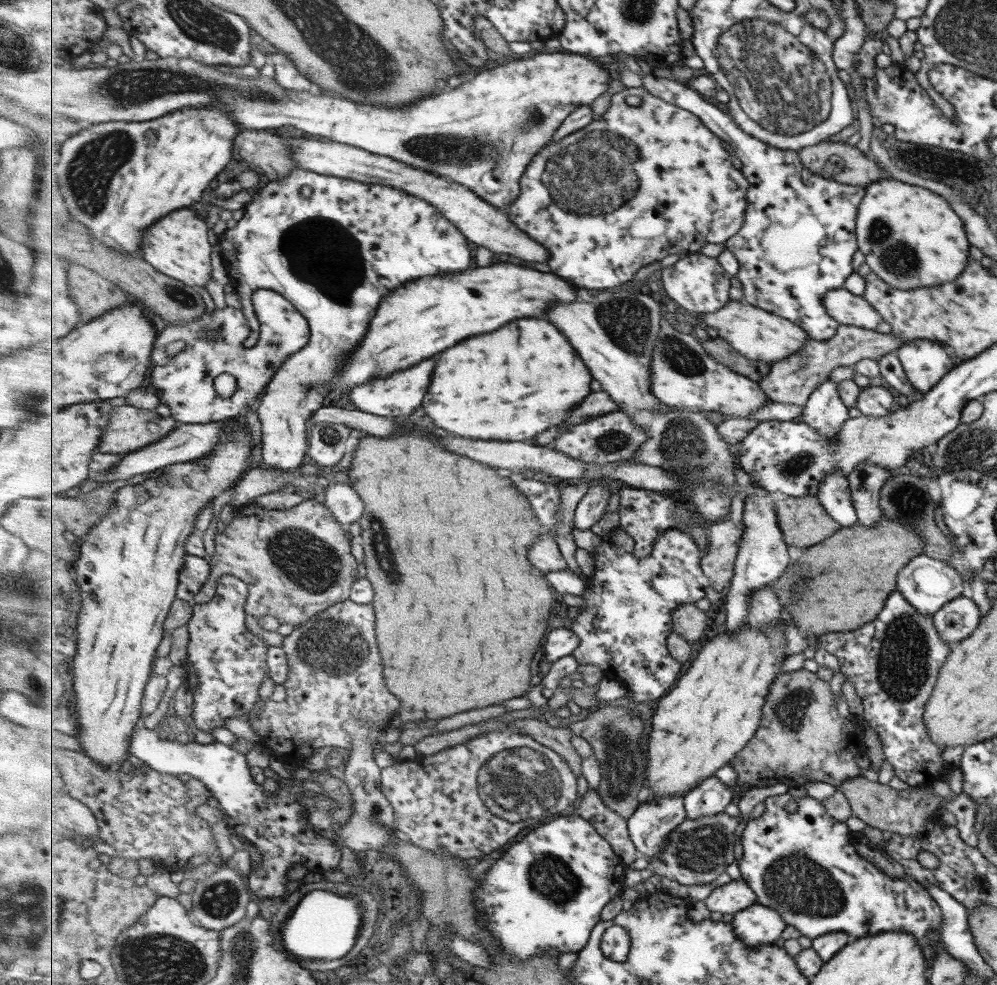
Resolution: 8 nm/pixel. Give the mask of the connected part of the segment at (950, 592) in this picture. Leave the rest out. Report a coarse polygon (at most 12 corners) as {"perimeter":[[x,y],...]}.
{"perimeter":[[922,554],[898,572],[895,591],[933,616],[968,592],[947,562]]}

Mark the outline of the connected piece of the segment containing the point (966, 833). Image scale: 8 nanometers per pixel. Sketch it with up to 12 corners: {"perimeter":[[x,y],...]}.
{"perimeter":[[963,792],[944,809],[956,817],[960,838],[976,847],[977,807]]}

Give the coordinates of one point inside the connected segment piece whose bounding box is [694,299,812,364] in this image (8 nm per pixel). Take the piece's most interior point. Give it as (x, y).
(757, 333)

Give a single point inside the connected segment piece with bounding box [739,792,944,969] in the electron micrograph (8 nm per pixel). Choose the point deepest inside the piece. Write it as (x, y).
(803, 863)

